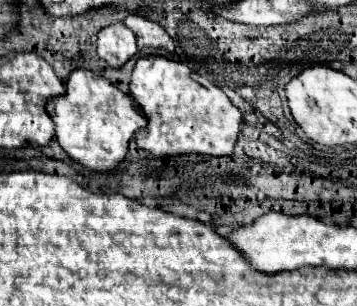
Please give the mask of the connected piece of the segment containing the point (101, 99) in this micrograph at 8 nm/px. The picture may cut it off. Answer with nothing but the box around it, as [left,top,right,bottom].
[46,69,146,171]

